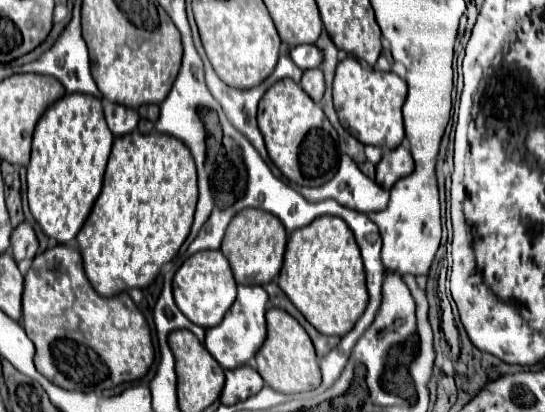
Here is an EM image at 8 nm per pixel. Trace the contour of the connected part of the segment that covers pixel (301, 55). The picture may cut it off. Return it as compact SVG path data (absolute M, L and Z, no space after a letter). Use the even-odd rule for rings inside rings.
M300 45L300 47L292 47L290 49L290 57L292 61L300 67L300 69L314 69L320 67L322 61L322 53L316 45Z

